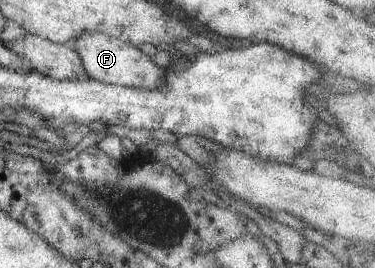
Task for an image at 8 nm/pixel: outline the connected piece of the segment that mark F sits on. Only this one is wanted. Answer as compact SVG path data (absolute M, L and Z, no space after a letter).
M82 32L73 39L70 49L78 54L84 71L93 80L105 84L144 89L152 89L163 84L165 69L154 65L150 56L139 51L136 46L128 45L119 39L98 32Z

